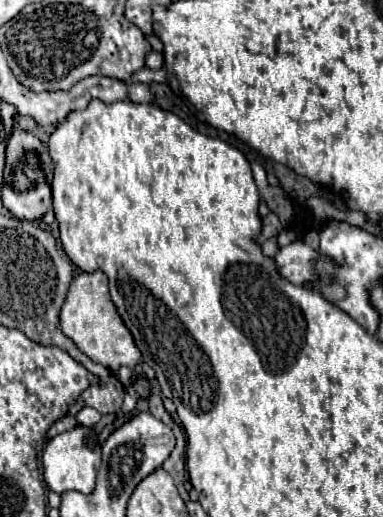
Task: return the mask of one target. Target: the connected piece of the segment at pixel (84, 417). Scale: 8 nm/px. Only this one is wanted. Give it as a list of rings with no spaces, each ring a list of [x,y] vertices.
[[[83,407],[77,413],[77,423],[85,425],[85,427],[93,427],[99,419],[101,419],[101,413],[97,409],[93,409],[93,407]]]

